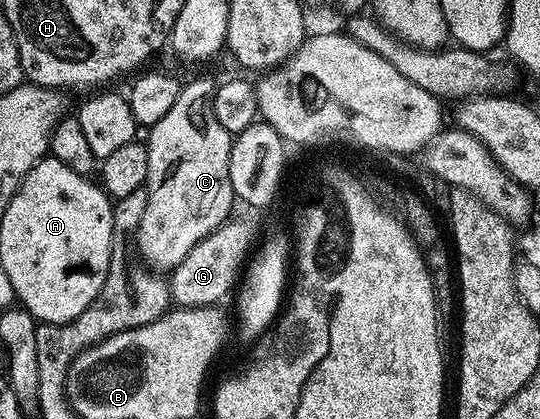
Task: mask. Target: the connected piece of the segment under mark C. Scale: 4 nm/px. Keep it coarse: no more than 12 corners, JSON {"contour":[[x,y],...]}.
{"contour":[[196,78],[147,131],[134,246],[171,272],[229,221],[233,135]]}

